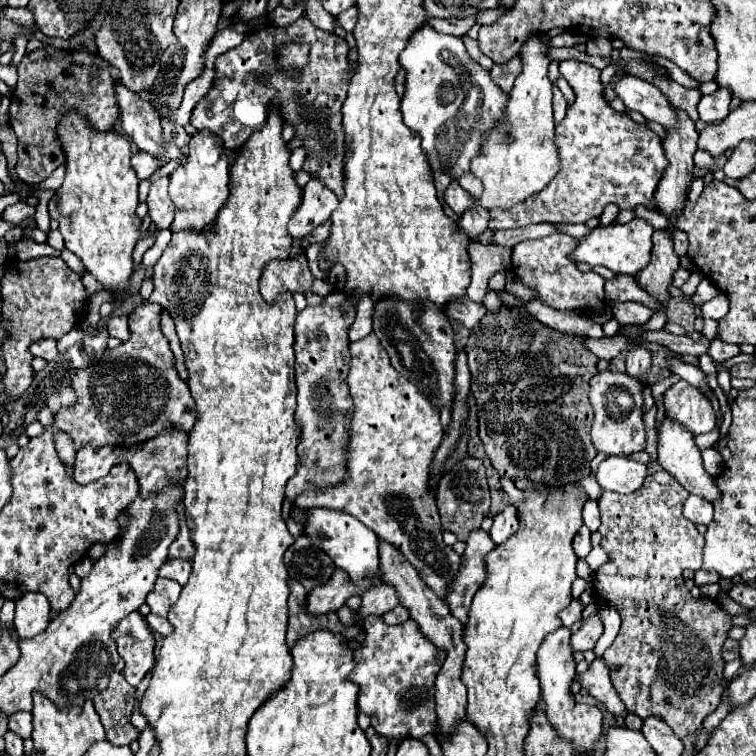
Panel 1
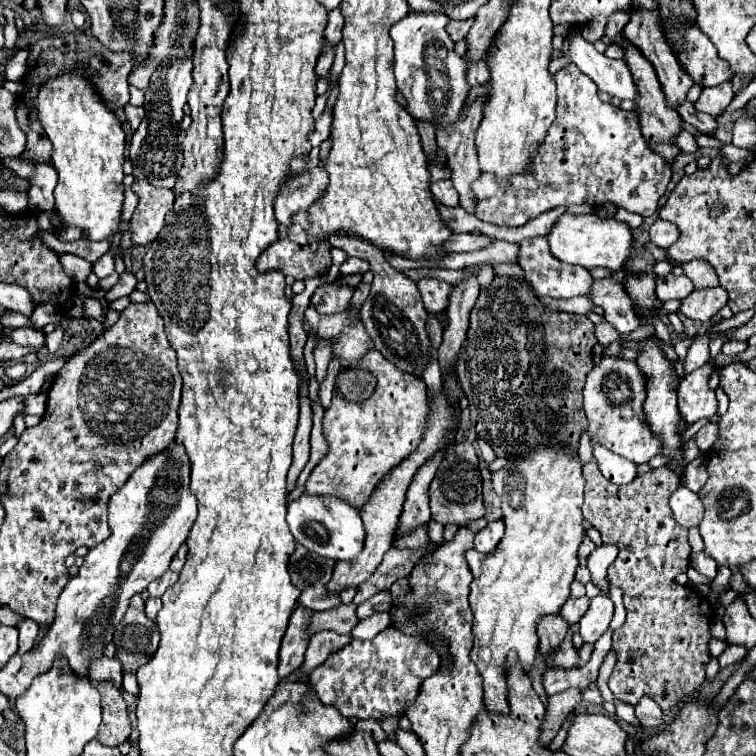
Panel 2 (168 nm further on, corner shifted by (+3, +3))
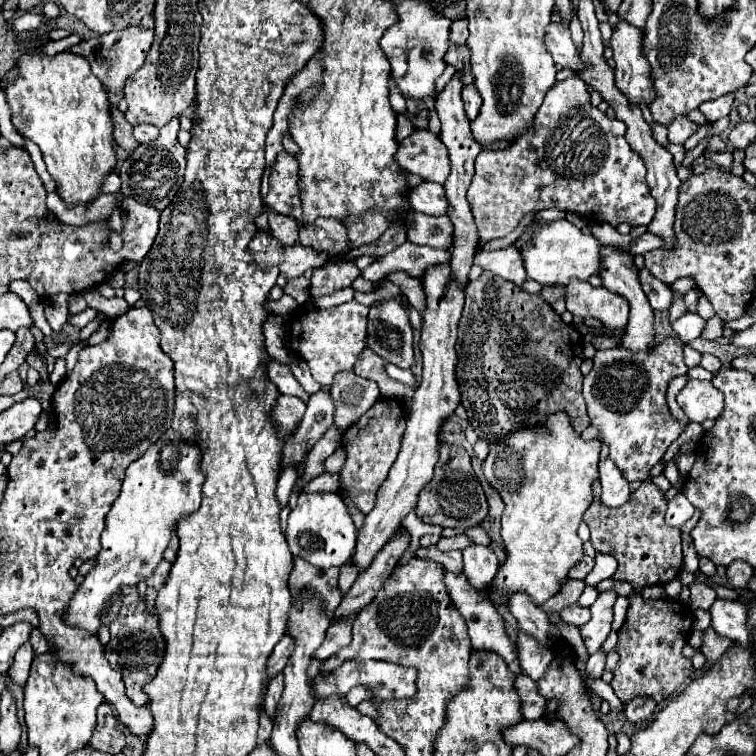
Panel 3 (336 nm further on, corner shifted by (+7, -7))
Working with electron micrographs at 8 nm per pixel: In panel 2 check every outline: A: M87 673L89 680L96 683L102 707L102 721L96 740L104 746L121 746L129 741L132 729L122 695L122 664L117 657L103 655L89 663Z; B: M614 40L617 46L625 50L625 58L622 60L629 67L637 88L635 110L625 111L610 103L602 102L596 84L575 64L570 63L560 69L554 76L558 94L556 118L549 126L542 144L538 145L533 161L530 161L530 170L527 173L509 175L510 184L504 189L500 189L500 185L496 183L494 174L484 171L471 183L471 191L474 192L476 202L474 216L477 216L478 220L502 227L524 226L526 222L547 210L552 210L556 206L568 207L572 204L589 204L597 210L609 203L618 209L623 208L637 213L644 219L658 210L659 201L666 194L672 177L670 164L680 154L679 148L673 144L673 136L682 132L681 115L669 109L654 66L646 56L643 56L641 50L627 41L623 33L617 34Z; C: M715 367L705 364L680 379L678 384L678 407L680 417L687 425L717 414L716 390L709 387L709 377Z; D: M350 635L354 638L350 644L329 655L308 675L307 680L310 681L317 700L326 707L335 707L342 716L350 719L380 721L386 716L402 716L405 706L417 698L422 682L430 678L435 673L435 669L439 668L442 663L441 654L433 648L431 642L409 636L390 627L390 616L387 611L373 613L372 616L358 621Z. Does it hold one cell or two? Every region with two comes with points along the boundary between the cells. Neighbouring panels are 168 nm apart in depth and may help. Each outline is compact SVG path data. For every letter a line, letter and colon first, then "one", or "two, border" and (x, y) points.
A: two, border (96, 683), (101, 680), (107, 680), (121, 690)
B: two, border (633, 111), (636, 113), (641, 135), (646, 143), (670, 163)
C: one
D: two, border (389, 627), (385, 627), (370, 639), (354, 639)

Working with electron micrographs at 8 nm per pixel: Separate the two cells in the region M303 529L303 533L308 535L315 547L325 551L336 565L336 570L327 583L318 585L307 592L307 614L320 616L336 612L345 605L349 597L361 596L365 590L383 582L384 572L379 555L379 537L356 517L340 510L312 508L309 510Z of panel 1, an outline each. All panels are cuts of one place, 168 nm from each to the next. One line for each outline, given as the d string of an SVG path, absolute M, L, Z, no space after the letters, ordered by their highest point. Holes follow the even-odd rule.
M312 508L309 510L304 534L308 535L315 547L330 556L336 568L345 571L359 590L368 590L383 582L384 572L379 555L379 537L362 521L344 511Z
M336 568L327 583L318 585L307 592L307 614L320 616L321 614L336 612L345 605L347 599L353 595L363 595L365 590L353 586L352 580L345 571Z

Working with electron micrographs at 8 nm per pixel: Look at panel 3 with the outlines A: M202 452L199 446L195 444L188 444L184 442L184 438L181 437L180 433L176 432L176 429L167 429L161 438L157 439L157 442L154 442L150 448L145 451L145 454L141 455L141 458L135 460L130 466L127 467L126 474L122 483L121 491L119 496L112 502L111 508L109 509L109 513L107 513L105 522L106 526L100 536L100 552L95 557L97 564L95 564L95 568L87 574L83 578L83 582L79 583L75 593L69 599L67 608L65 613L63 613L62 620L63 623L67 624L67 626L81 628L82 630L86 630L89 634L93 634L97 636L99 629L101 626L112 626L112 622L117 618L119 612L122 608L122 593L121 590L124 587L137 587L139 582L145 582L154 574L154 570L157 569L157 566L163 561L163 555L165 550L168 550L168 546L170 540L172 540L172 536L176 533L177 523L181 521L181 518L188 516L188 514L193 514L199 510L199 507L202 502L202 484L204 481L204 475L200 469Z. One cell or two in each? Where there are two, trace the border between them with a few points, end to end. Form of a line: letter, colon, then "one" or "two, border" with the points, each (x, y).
A: one

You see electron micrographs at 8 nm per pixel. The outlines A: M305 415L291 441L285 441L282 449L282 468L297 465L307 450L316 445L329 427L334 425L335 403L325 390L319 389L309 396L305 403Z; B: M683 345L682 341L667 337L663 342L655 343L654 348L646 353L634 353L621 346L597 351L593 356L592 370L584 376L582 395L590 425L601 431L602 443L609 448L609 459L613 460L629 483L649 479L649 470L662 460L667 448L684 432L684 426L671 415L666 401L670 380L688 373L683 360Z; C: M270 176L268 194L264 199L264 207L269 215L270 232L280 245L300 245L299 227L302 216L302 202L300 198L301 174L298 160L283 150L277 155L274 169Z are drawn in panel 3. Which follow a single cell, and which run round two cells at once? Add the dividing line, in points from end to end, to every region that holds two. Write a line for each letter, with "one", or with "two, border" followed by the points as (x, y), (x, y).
A: one
B: one
C: two, border (268, 211), (289, 215), (299, 221)

